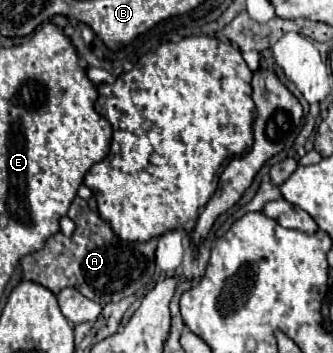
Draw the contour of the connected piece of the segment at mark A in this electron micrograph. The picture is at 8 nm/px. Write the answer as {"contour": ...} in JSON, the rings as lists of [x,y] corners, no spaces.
{"contour":[[[75,197],[69,213],[67,213],[77,229],[71,237],[65,237],[63,233],[55,233],[49,237],[43,249],[25,255],[21,259],[21,269],[23,269],[23,279],[35,281],[53,293],[59,293],[65,287],[75,287],[79,289],[85,297],[107,305],[107,303],[117,303],[141,289],[155,273],[155,247],[157,239],[149,239],[145,243],[131,243],[131,241],[121,241],[113,233],[107,221],[99,217],[97,211],[89,207],[89,203],[81,197]]]}

